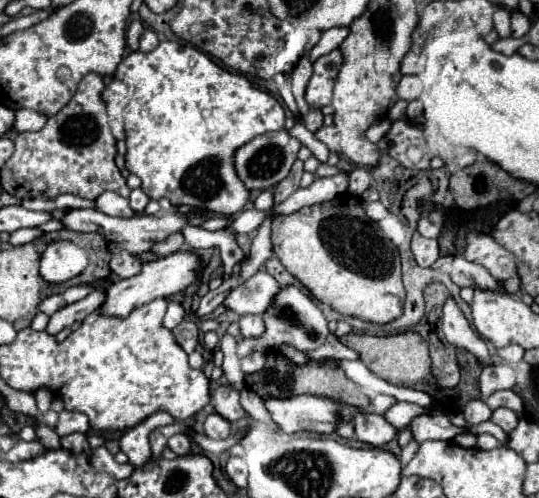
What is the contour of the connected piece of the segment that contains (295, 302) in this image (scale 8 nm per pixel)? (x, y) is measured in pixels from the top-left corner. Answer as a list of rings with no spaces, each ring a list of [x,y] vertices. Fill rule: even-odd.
[[[289,286],[289,288],[283,288],[277,296],[275,296],[275,302],[269,306],[269,310],[263,314],[263,320],[265,320],[265,334],[261,338],[245,338],[237,344],[237,358],[245,358],[249,356],[251,352],[263,352],[263,354],[269,354],[269,352],[275,352],[281,344],[293,344],[297,350],[303,350],[303,352],[311,352],[315,348],[319,348],[325,338],[329,336],[329,330],[327,330],[327,320],[323,316],[323,312],[317,308],[317,304],[307,296],[303,294],[299,288],[295,286]]]

